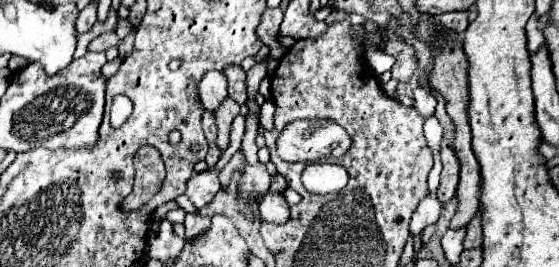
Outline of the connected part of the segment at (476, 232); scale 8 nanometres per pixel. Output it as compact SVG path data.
M482 207L478 209L478 213L474 215L474 219L468 225L468 233L466 233L466 239L464 239L464 249L480 247L480 239L482 239Z

